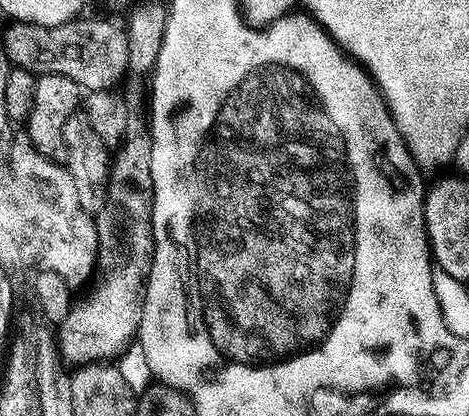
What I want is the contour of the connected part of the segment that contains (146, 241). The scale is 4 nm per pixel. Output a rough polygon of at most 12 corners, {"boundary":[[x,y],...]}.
{"boundary":[[150,133],[113,152],[98,253],[56,327],[63,364],[135,342],[154,260]]}

